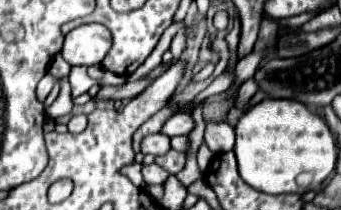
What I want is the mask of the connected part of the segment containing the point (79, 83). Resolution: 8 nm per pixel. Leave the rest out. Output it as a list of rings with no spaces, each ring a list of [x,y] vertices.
[[[75,66],[75,68],[71,68],[71,72],[69,72],[69,84],[71,84],[71,98],[73,98],[73,100],[75,100],[77,96],[85,94],[93,84],[97,84],[95,80],[87,78],[85,70],[87,70],[87,68]]]

